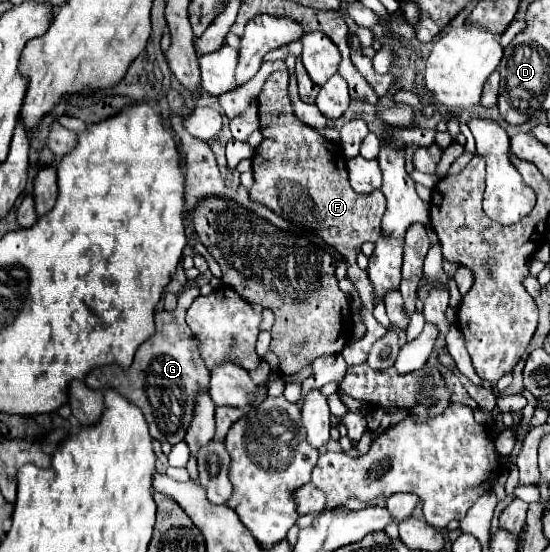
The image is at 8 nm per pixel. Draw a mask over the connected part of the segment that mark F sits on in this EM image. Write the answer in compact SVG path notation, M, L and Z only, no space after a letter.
M275 71L263 85L259 101L259 117L261 117L261 133L263 139L253 155L253 177L255 183L251 187L251 199L267 205L275 213L285 219L299 223L307 229L319 233L327 245L335 247L343 259L347 261L347 277L355 283L357 293L361 295L363 309L361 315L367 325L367 333L361 341L349 343L341 355L347 365L361 365L367 361L367 355L377 339L381 339L387 329L381 327L371 311L373 311L373 287L365 271L357 267L357 255L361 253L361 245L365 241L377 241L381 235L381 217L385 213L385 197L381 191L373 191L369 195L355 193L349 185L345 171L345 155L337 143L323 139L315 129L305 125L293 115L291 101L287 95L289 75L285 71Z

